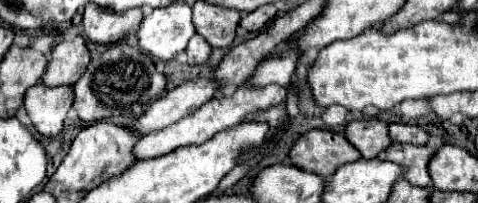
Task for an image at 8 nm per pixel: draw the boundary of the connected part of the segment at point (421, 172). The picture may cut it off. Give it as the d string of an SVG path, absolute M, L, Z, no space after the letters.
M394 142L390 144L378 158L390 160L398 166L402 166L402 176L408 182L414 182L414 186L428 186L430 176L428 176L428 160L434 154L436 148L430 146L412 146L412 144L400 144Z

